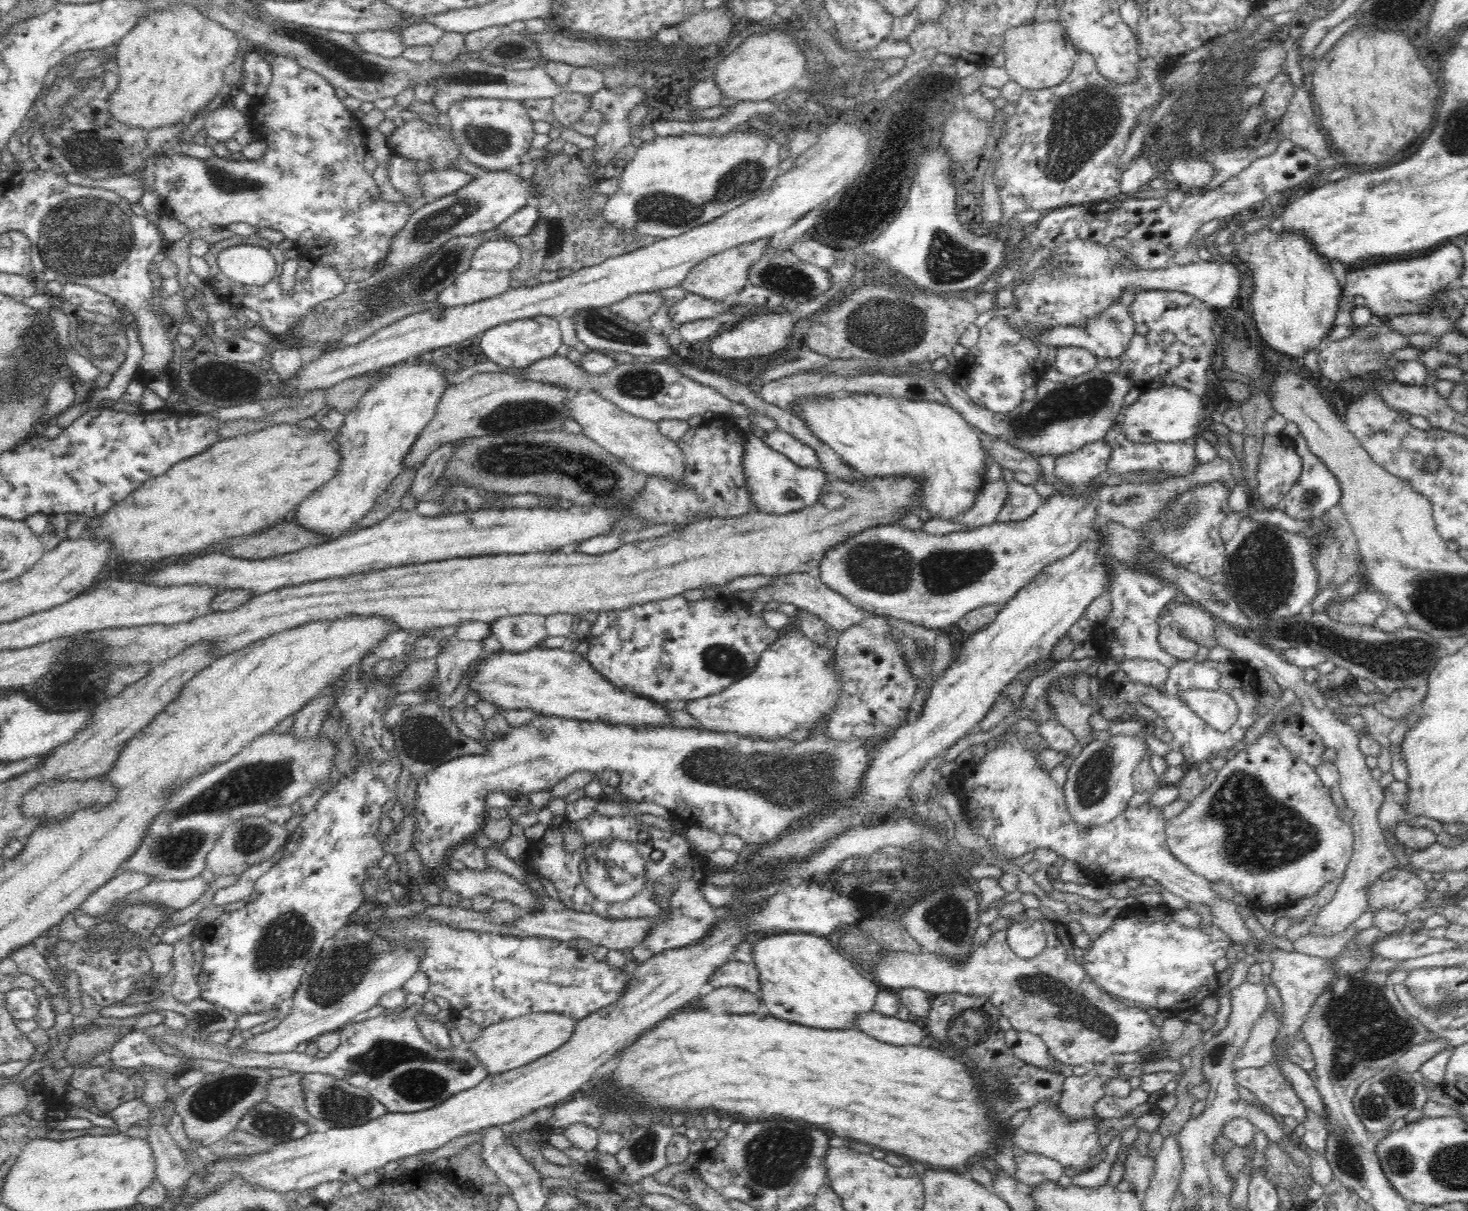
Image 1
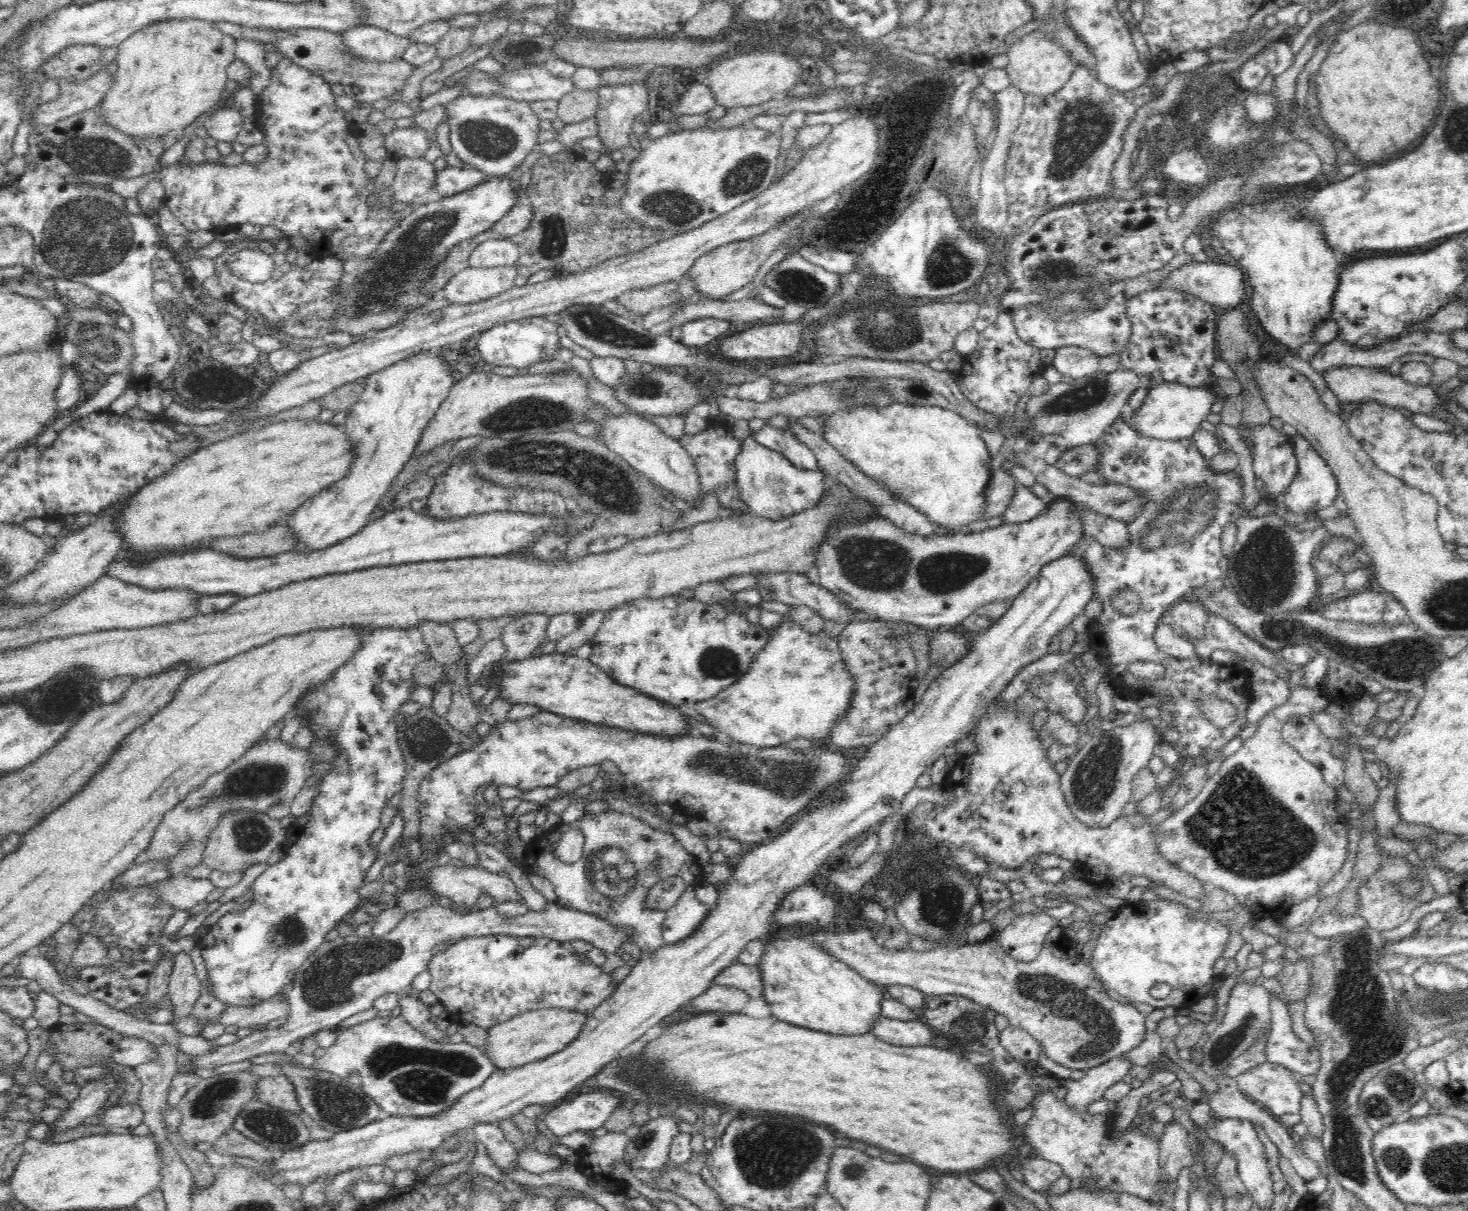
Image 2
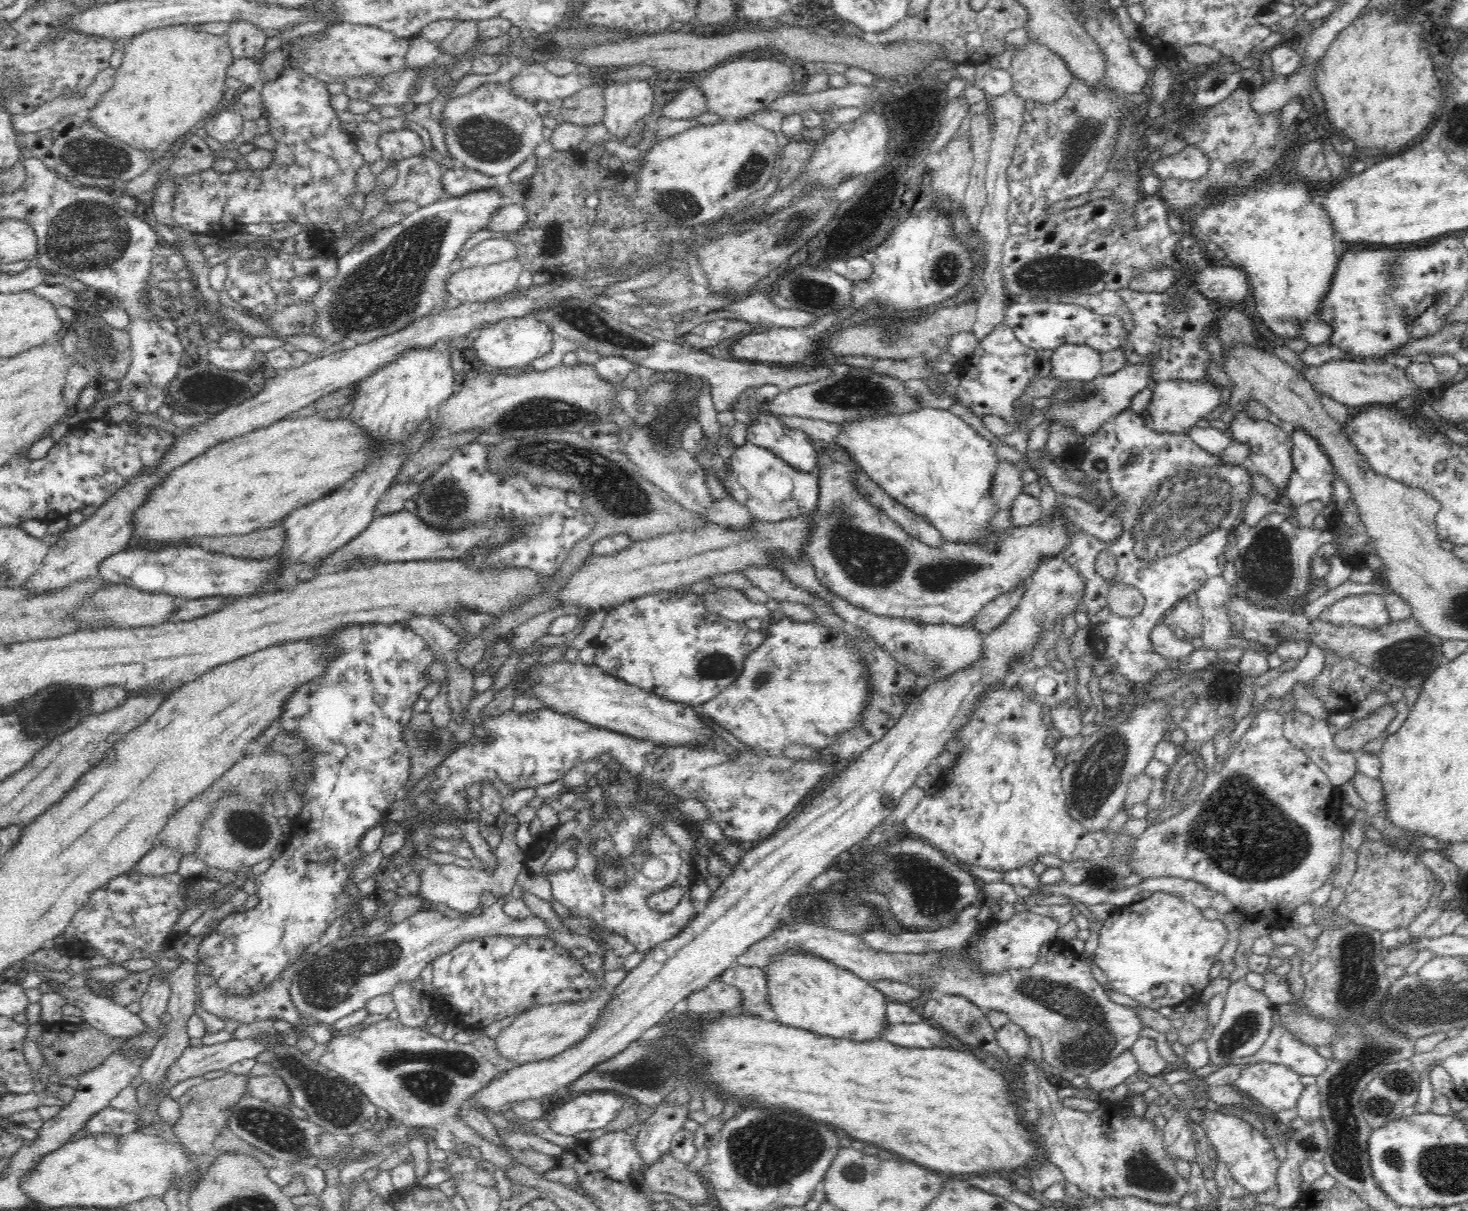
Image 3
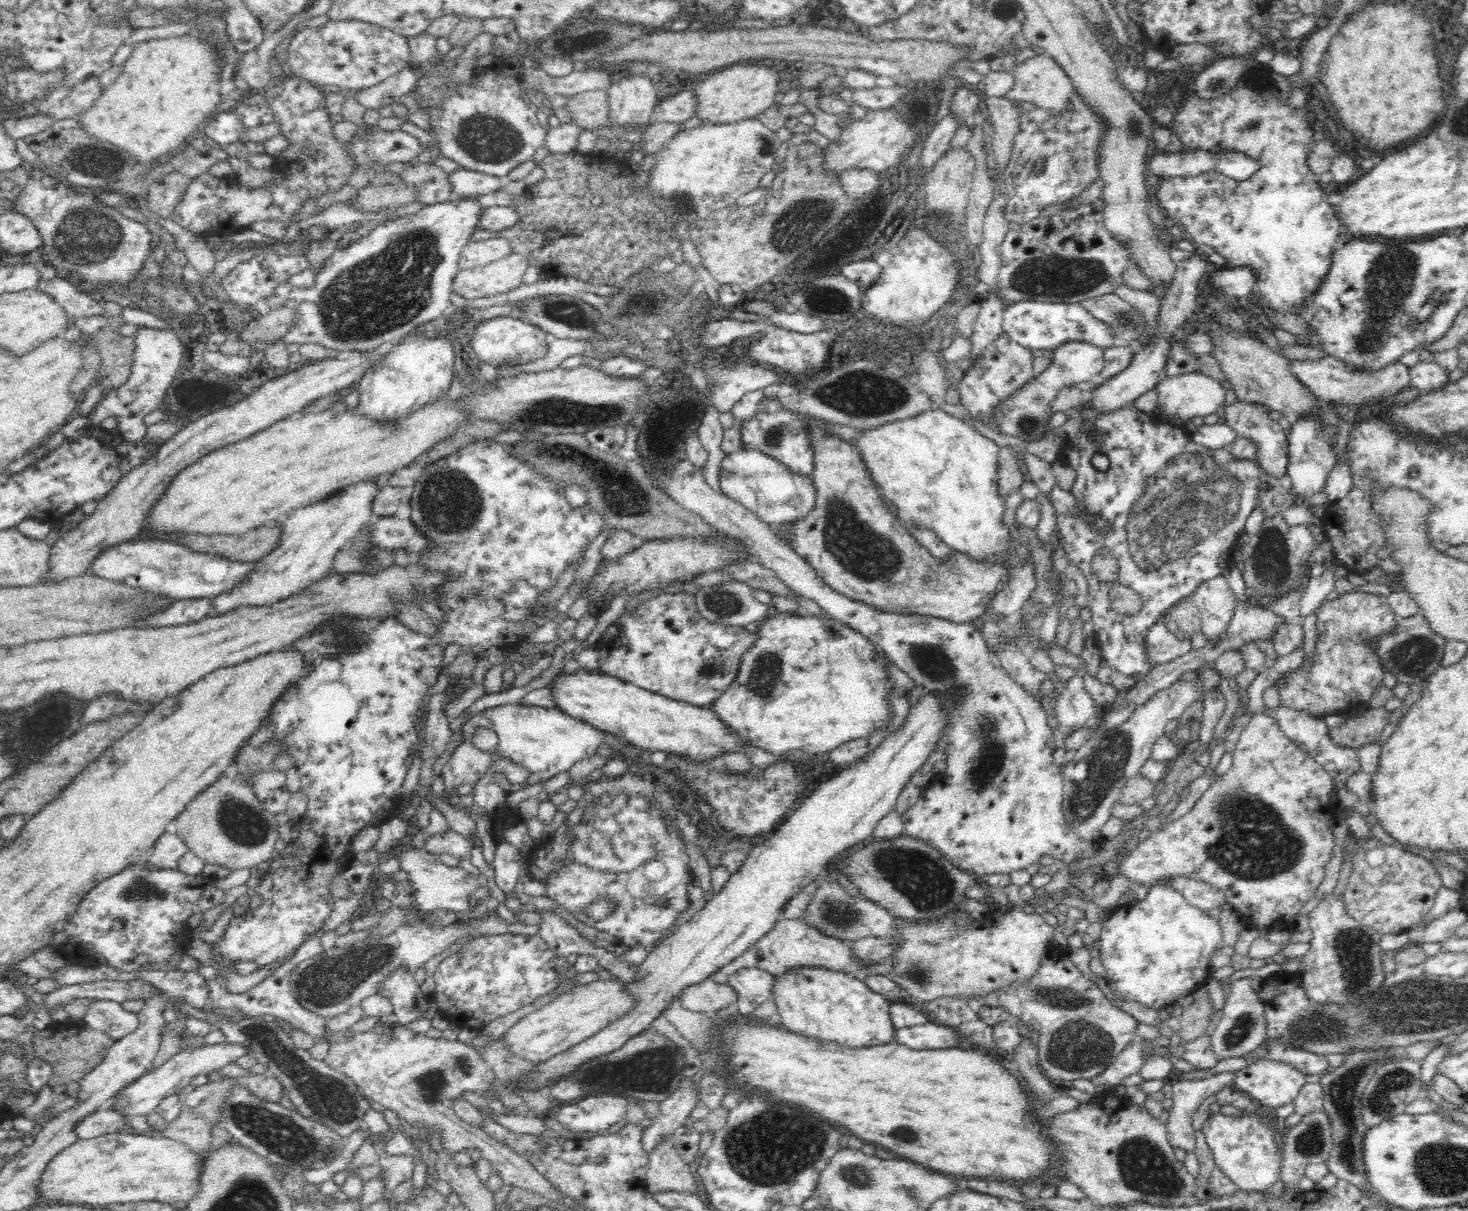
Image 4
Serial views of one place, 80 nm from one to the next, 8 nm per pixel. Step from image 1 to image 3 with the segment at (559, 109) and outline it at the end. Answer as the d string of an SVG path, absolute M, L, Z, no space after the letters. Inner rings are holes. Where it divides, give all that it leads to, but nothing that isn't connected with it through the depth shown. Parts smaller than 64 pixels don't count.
M605 83L593 85L563 100L560 115L578 126L602 121L605 116Z

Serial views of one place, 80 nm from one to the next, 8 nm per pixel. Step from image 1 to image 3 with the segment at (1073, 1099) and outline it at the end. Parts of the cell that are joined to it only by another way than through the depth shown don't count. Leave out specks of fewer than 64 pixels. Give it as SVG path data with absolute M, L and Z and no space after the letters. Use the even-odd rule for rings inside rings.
M1126 1050L1117 1058L1109 1061L1103 1068L1092 1072L1088 1076L1088 1088L1084 1088L1084 1090L1076 1088L1077 1092L1074 1097L1096 1099L1102 1090L1124 1083L1127 1078L1137 1074L1137 1071L1138 1065L1134 1053Z

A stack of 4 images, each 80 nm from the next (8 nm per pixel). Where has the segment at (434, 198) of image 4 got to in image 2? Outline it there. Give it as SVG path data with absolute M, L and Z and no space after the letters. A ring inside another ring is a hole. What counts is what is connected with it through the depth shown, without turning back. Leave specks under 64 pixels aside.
M423 157L396 160L395 179L391 185L395 202L408 202L416 206L428 203L428 192L434 188L439 165Z

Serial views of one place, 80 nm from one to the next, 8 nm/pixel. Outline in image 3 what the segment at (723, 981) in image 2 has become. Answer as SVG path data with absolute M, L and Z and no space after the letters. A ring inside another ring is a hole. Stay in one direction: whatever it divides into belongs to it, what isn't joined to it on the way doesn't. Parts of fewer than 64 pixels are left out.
M733 965L716 980L720 980L740 990L743 996L742 1006L746 1012L748 1008L754 1008L756 1004L767 1000L768 985L765 969Z

